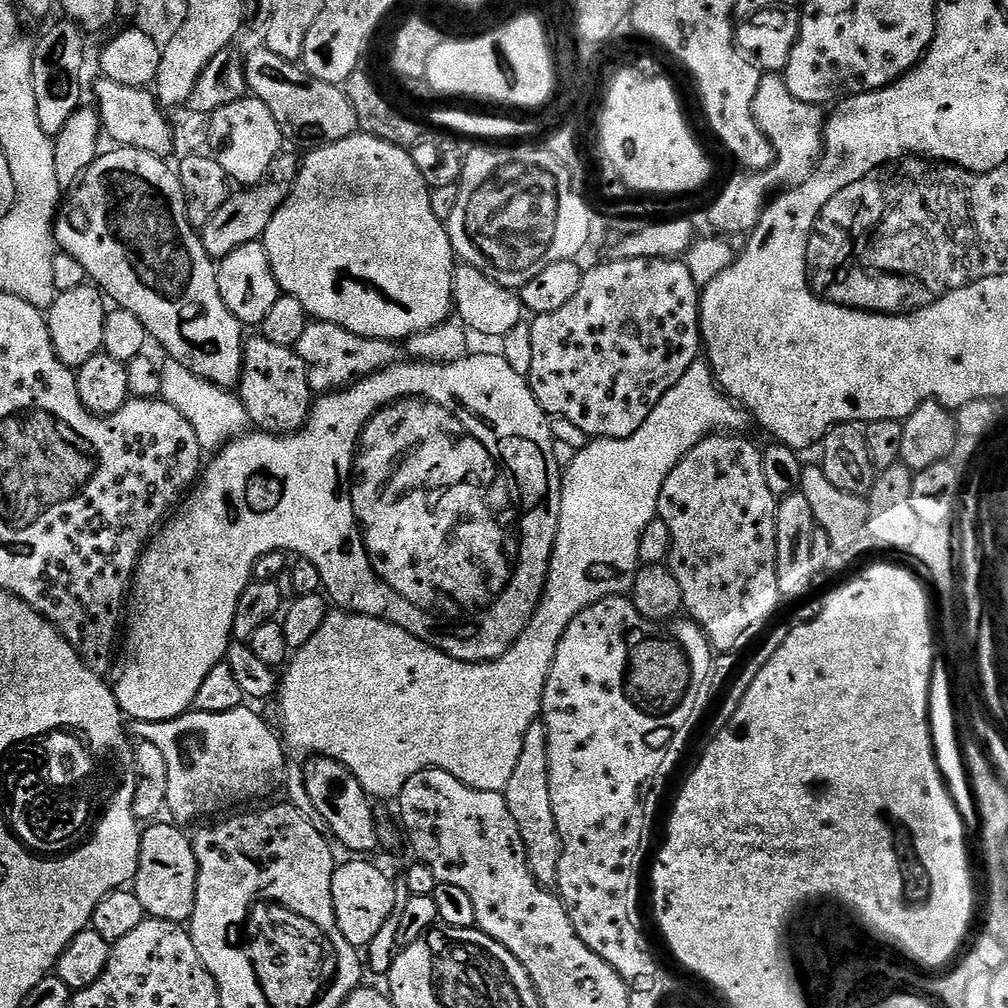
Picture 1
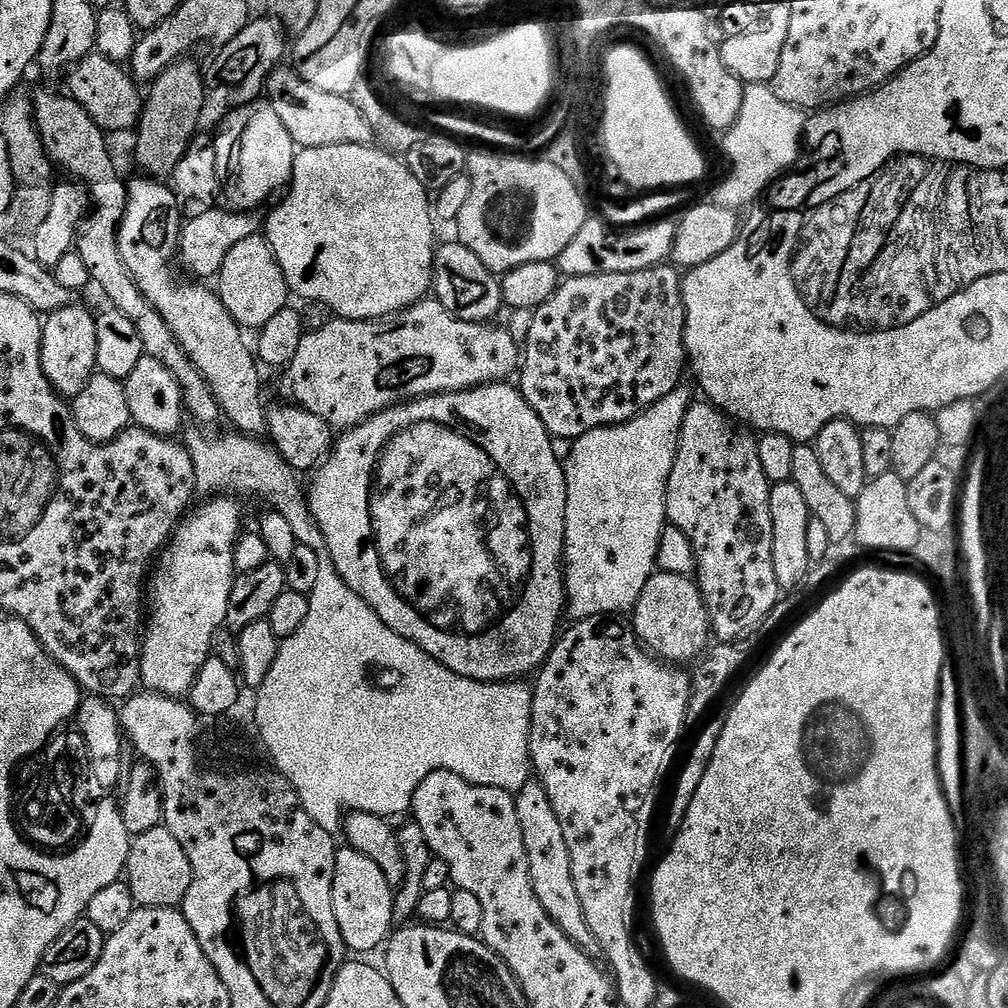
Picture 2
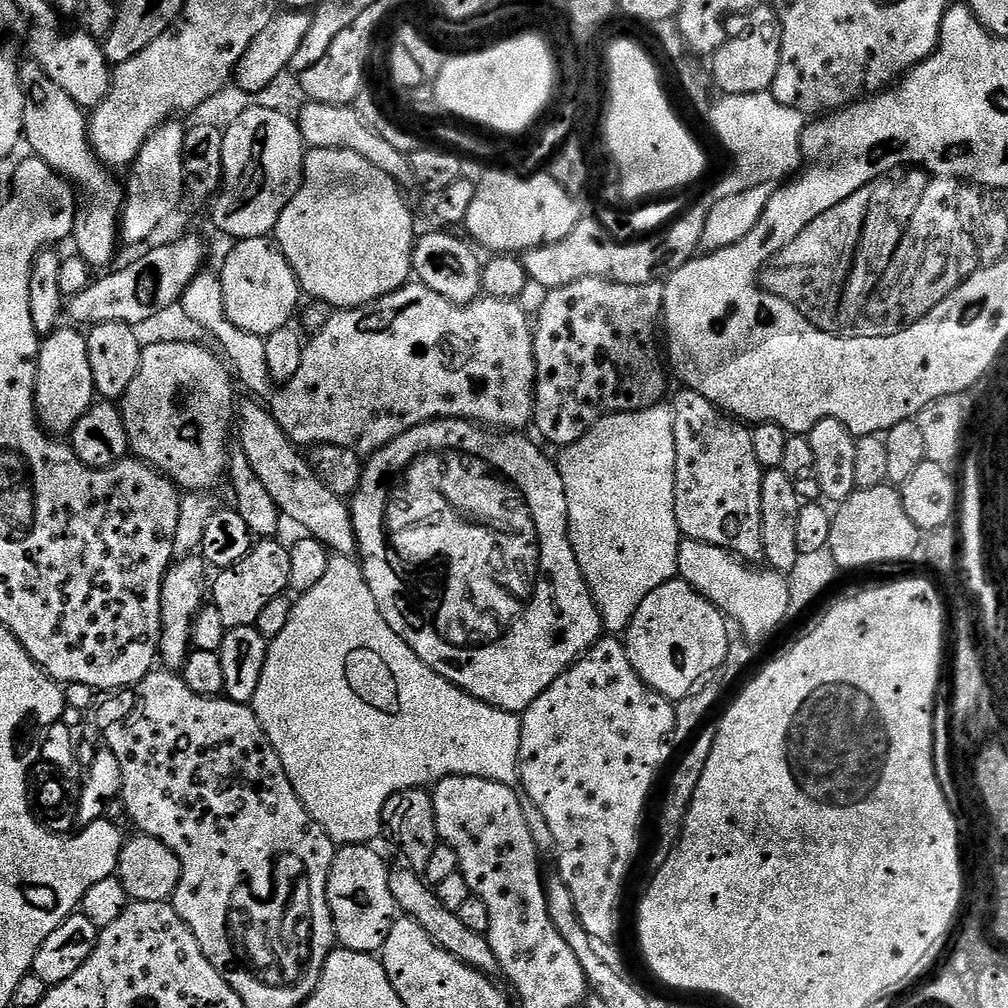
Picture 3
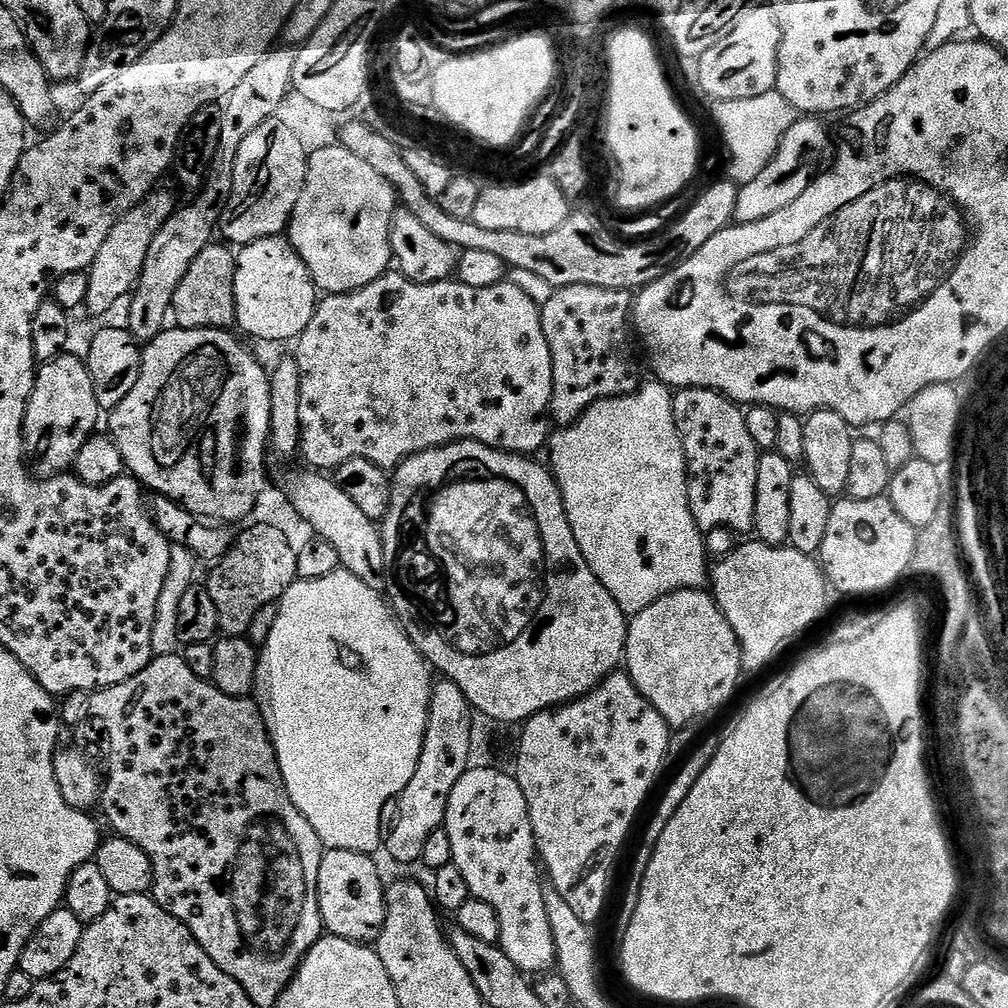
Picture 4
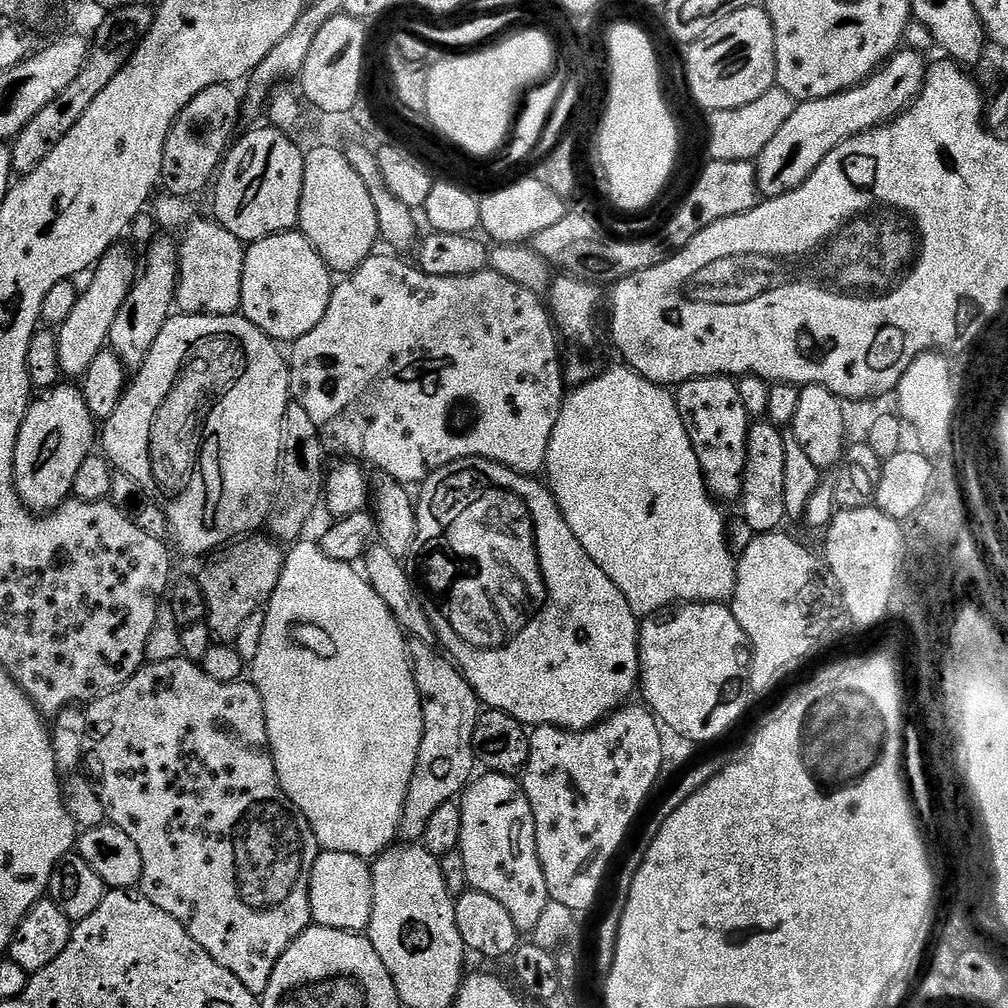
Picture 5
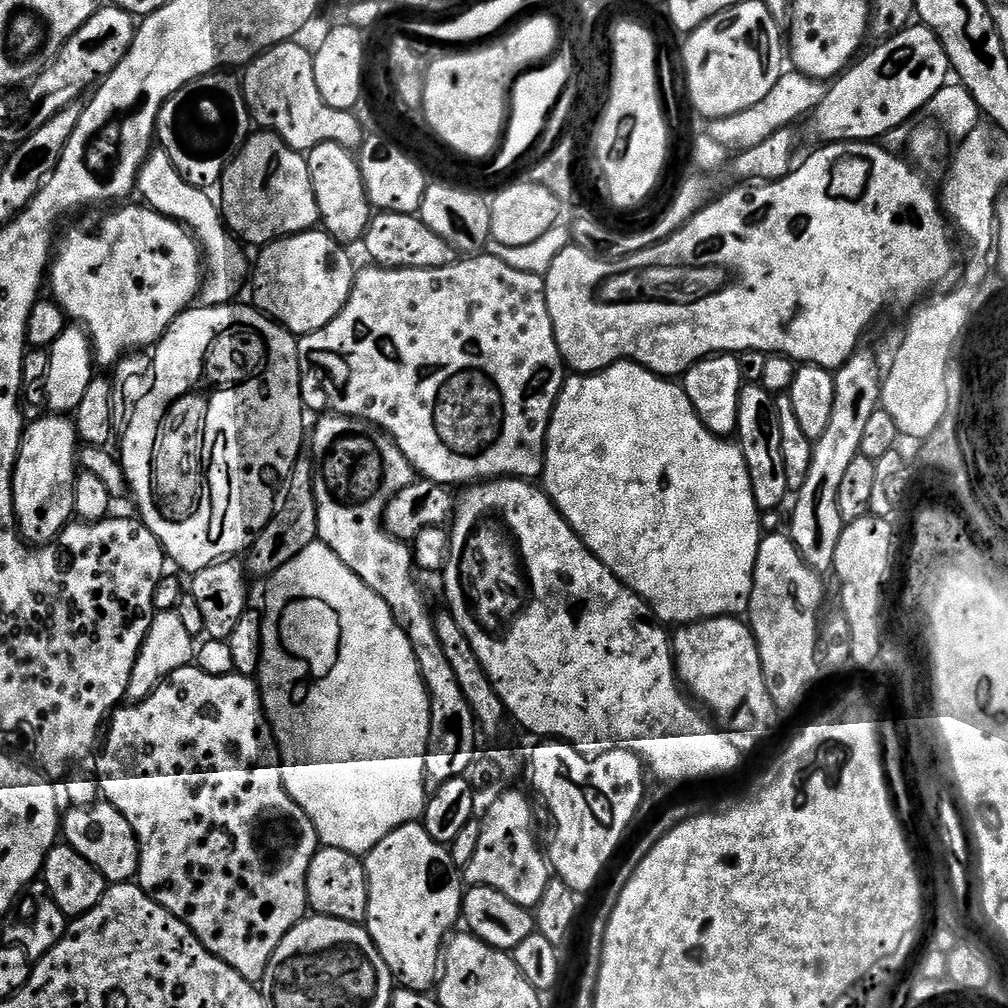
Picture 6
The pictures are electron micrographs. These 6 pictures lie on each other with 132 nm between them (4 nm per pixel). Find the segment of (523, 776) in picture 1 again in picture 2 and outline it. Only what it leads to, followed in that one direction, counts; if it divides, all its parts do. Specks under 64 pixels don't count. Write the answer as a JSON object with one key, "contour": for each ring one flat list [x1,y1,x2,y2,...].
{"contour":[[529,779,527,786,515,793,518,810,518,826,522,826,522,842,526,846,526,858,530,866,530,882,542,910,560,927,562,934,570,938,583,952,596,958,601,955,598,938,586,922,582,910,582,901,578,898,578,889,574,887,574,870,570,870,570,850,566,850,566,838,562,835,562,825,558,823,558,814,550,806,550,798,539,779]]}

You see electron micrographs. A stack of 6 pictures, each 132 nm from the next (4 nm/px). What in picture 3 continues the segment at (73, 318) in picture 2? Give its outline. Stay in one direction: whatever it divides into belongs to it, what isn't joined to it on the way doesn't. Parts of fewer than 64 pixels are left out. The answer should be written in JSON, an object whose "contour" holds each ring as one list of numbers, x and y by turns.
{"contour":[[61,326,43,337,40,357,36,360,36,410,41,425,52,434,71,433,72,427,88,413,98,396,90,370,88,337,79,327,68,327,72,328]]}

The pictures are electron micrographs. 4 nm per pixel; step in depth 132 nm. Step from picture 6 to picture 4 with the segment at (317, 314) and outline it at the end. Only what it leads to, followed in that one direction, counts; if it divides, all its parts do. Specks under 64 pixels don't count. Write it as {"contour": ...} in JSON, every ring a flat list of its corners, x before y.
{"contour":[[283,235,267,236,243,245,235,257,235,323,241,328,239,331,256,340,295,341,310,326,318,303,318,289,304,259]]}

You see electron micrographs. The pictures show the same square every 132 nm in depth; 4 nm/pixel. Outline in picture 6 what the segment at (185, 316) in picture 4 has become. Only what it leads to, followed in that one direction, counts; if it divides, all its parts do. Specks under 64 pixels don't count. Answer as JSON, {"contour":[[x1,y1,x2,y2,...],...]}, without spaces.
{"contour":[[155,149,148,159,145,160,143,167,140,168,139,178,137,180,137,193,144,200,143,203,152,208,156,213,162,214,164,217,170,217,184,225,184,227,192,233,197,244,200,247,202,259,205,266,204,281,201,284,199,299,205,307,216,307,233,303,240,290,240,283,247,281,250,274,250,268,246,266,246,260,240,250,241,243,230,233,227,221,223,217,223,211,217,204,217,201,205,189,198,187,190,187,177,170,174,169,173,163,163,149]]}

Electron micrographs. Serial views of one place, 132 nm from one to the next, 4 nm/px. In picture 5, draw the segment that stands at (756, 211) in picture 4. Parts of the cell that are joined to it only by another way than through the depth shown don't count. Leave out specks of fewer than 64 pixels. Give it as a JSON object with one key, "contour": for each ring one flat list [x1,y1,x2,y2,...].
{"contour":[[901,50,858,86,830,98,797,103,794,114,786,118,782,130,774,134,766,150,762,150,755,161,761,197,790,194,802,186,802,182,806,182,806,178,810,178,810,174,814,174,814,170,818,170,823,160,842,142,895,120,920,95,925,71,926,63,918,53]]}

